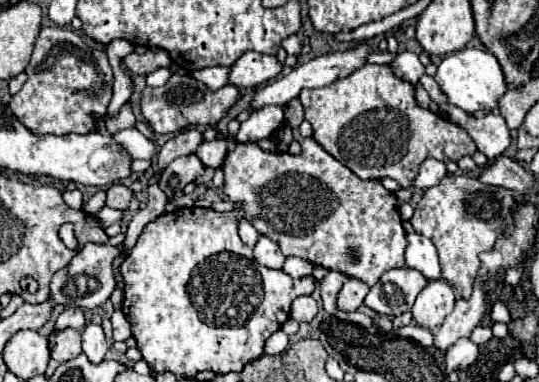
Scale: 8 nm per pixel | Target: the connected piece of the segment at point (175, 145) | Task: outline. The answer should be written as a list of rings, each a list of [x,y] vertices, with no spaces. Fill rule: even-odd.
[[[191,127],[187,131],[183,131],[181,135],[175,135],[173,139],[169,139],[163,145],[163,149],[159,153],[159,169],[165,169],[165,165],[169,165],[177,157],[195,153],[195,149],[201,141],[203,141],[203,133],[197,127]]]

